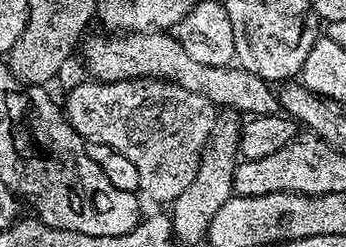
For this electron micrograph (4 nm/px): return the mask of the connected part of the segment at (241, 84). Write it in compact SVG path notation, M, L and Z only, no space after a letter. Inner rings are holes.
M168 31L114 35L114 43L100 43L100 53L92 53L92 63L82 63L89 78L97 81L132 81L135 77L154 77L173 81L194 91L217 107L236 110L241 115L261 117L277 112L277 94L269 82L239 67L210 67L198 63Z

